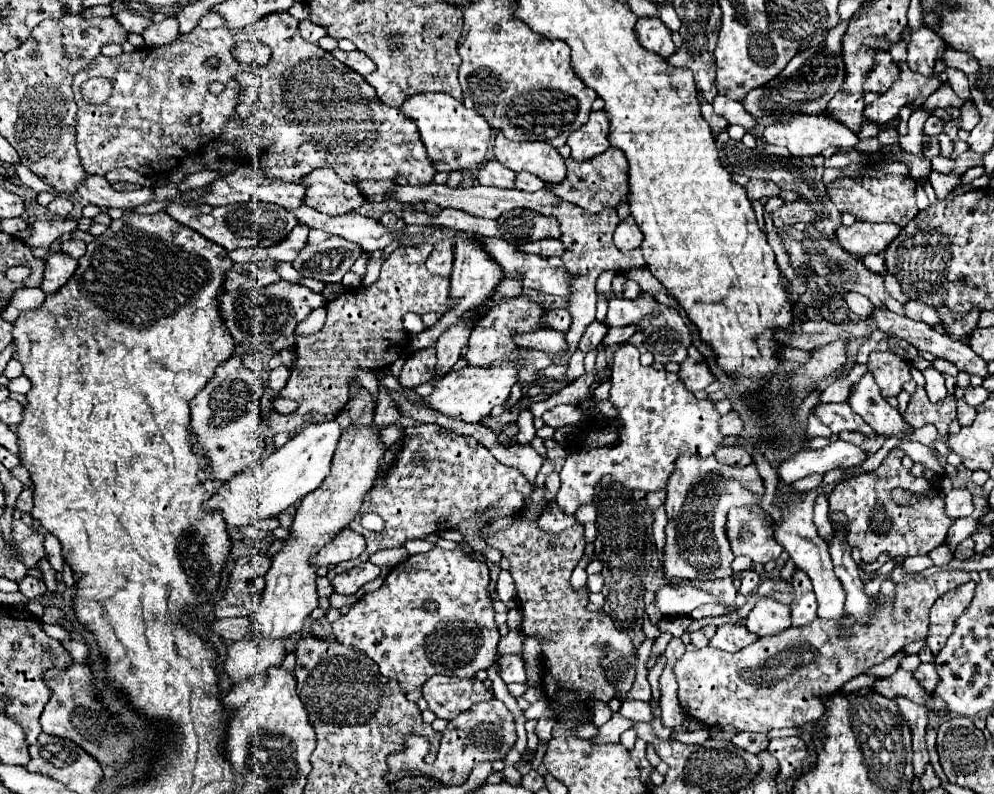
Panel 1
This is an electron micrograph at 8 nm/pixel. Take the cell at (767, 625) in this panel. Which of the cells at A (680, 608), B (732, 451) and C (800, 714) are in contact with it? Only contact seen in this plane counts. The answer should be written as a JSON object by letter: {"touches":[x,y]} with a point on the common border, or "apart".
{"A":"apart","B":"apart","C":{"touches":[775,634]}}

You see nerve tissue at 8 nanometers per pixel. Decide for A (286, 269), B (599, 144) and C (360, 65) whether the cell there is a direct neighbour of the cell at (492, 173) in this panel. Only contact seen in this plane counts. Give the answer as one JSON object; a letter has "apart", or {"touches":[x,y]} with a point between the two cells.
{"A":"apart","B":"apart","C":"apart"}

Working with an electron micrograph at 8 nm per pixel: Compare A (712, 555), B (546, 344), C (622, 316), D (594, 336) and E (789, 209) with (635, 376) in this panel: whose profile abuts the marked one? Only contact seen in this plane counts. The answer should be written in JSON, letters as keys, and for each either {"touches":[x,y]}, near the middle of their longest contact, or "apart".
{"A":{"touches":[678,458]},"B":"apart","C":"apart","D":"apart","E":"apart"}

